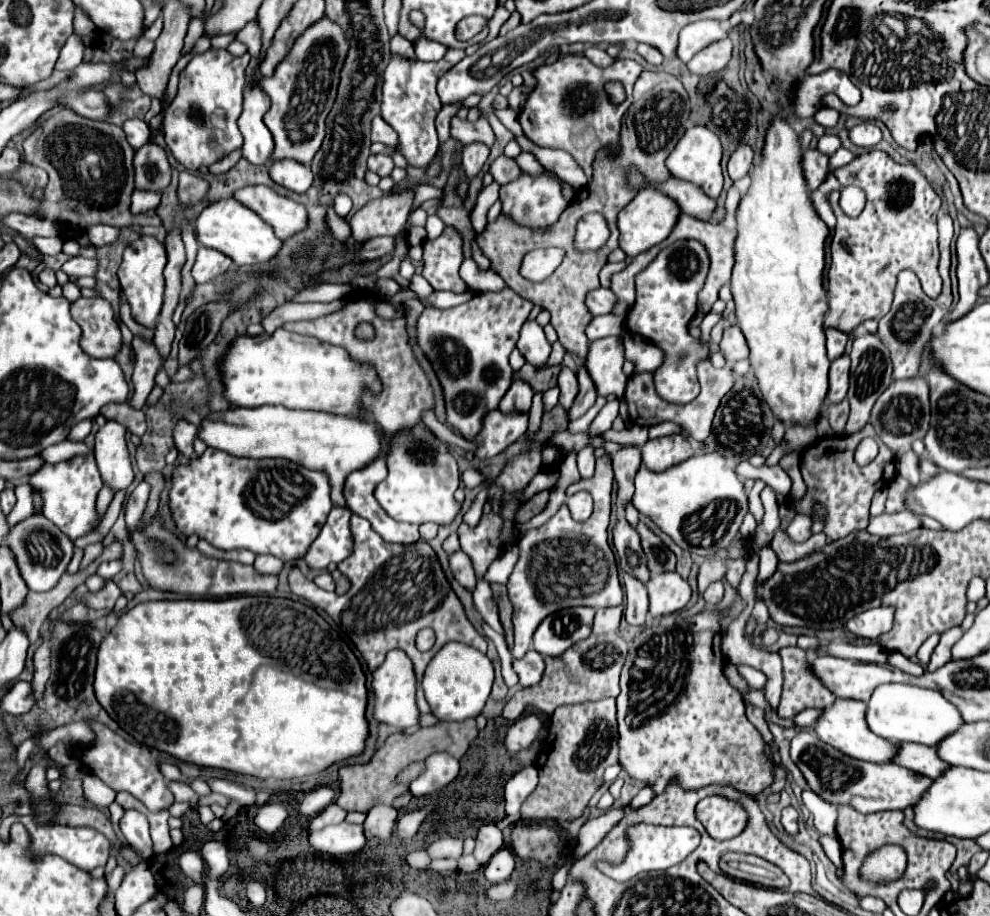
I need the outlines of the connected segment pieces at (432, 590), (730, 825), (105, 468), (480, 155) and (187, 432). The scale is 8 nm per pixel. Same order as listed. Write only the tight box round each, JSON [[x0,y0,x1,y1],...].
[[290,515,486,681],[696,797,746,841],[94,419,134,491],[462,143,490,181],[174,421,198,461]]

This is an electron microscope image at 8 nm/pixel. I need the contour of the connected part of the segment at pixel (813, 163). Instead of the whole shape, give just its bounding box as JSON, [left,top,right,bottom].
[802,151,830,191]

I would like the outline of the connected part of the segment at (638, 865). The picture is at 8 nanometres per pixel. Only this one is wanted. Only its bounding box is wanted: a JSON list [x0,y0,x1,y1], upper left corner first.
[596,825,700,882]

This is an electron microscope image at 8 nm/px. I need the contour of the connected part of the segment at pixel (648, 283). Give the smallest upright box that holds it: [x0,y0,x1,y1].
[626,241,710,403]

